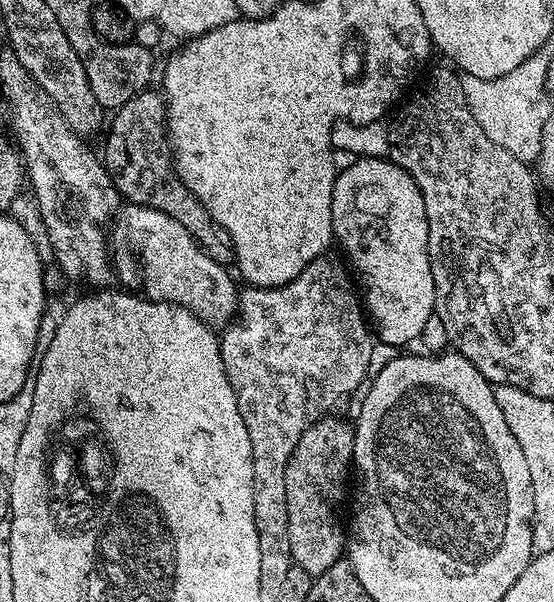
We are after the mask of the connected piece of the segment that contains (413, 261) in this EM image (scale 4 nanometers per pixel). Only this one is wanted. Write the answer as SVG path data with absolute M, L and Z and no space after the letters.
M360 157L353 166L338 171L331 194L331 222L336 243L341 243L342 250L349 255L348 263L359 284L361 279L365 287L363 308L375 329L376 339L385 344L409 344L419 339L435 316L435 282L431 278L423 194L419 194L419 186L411 174L388 158Z

